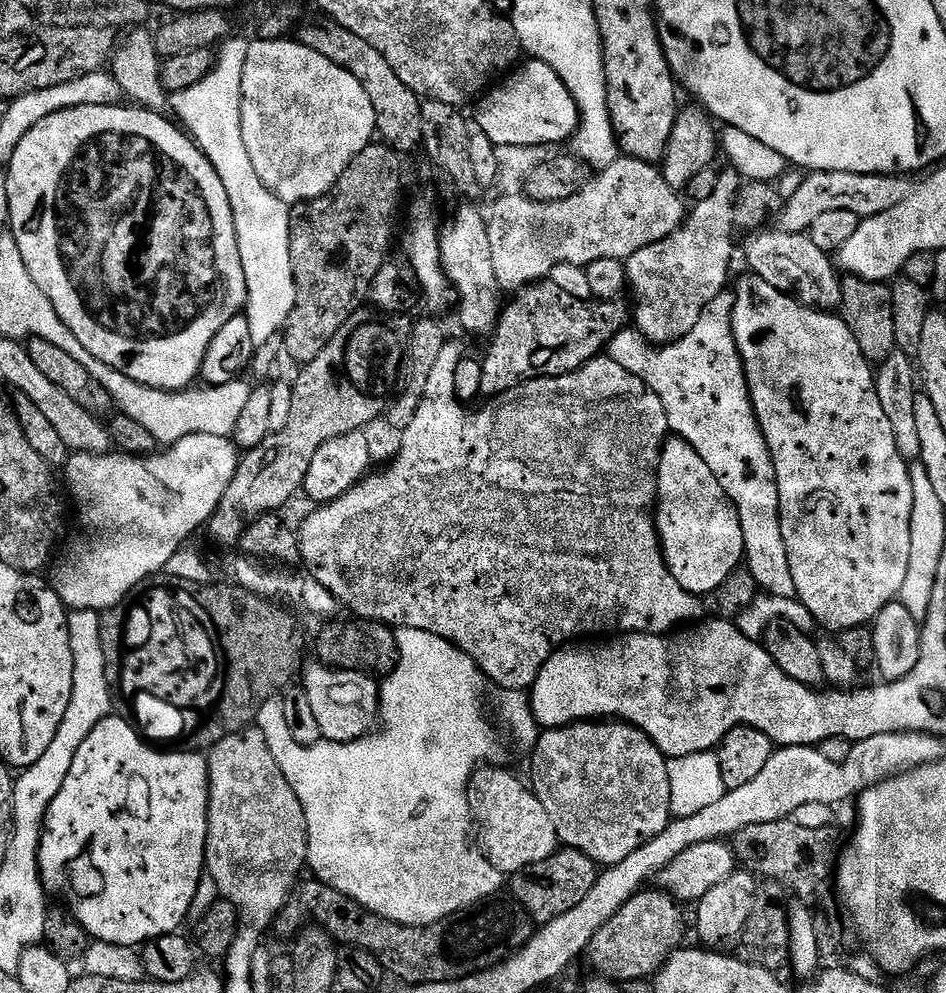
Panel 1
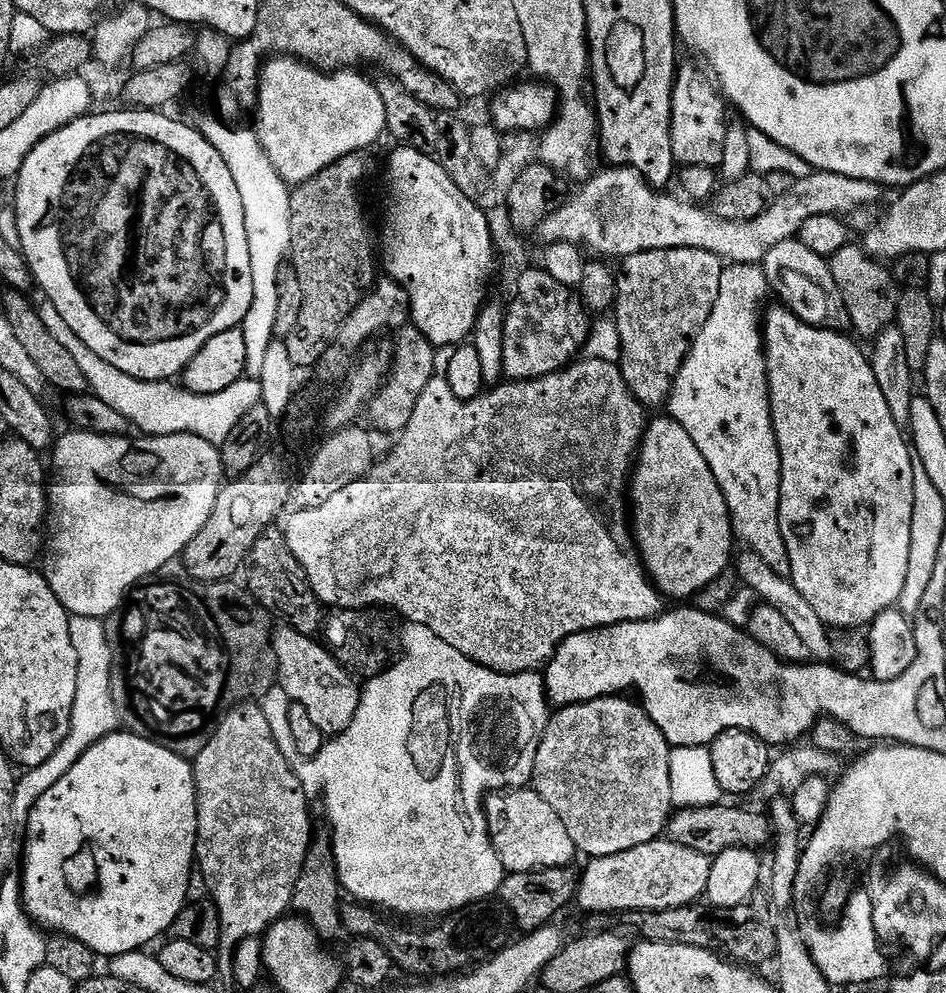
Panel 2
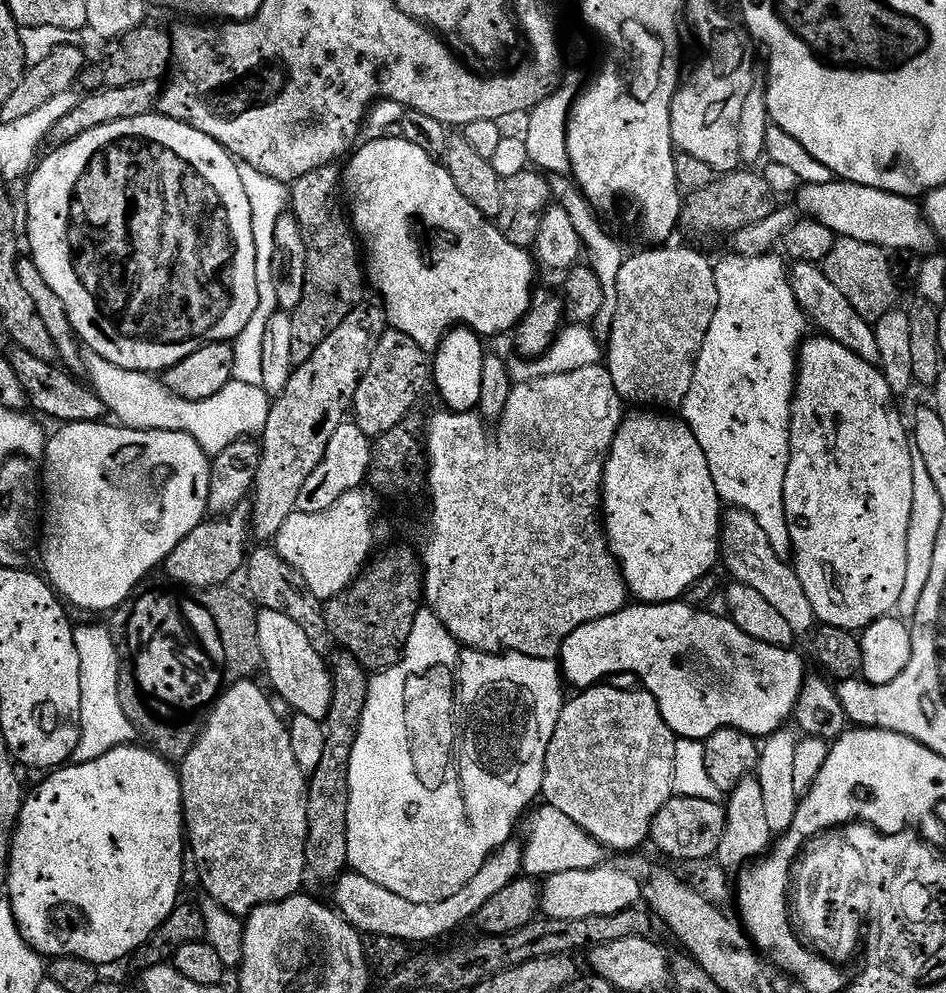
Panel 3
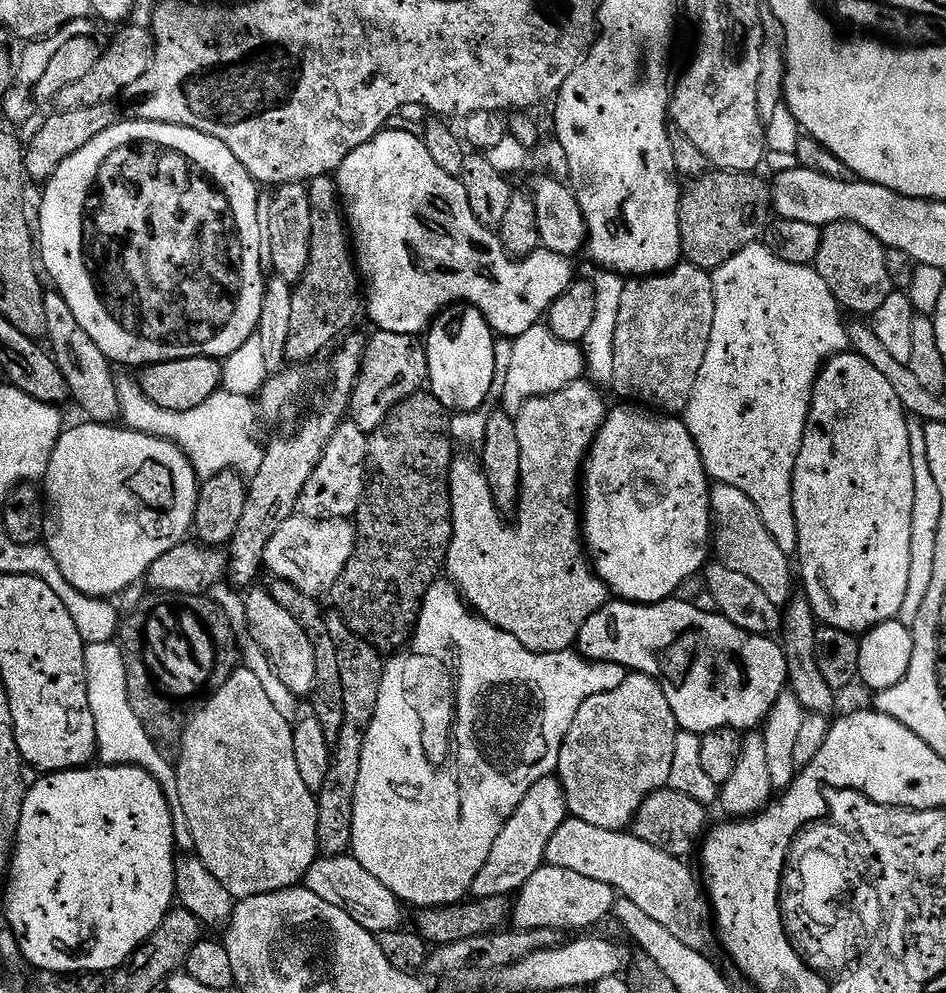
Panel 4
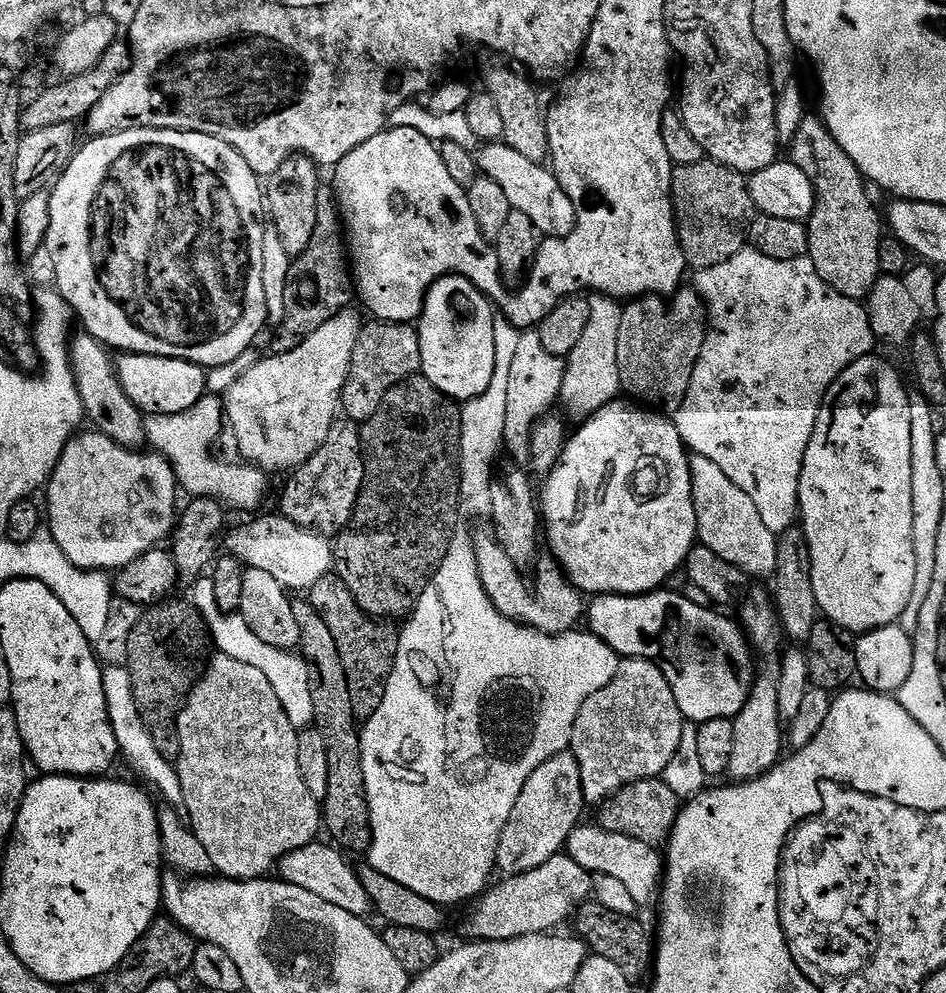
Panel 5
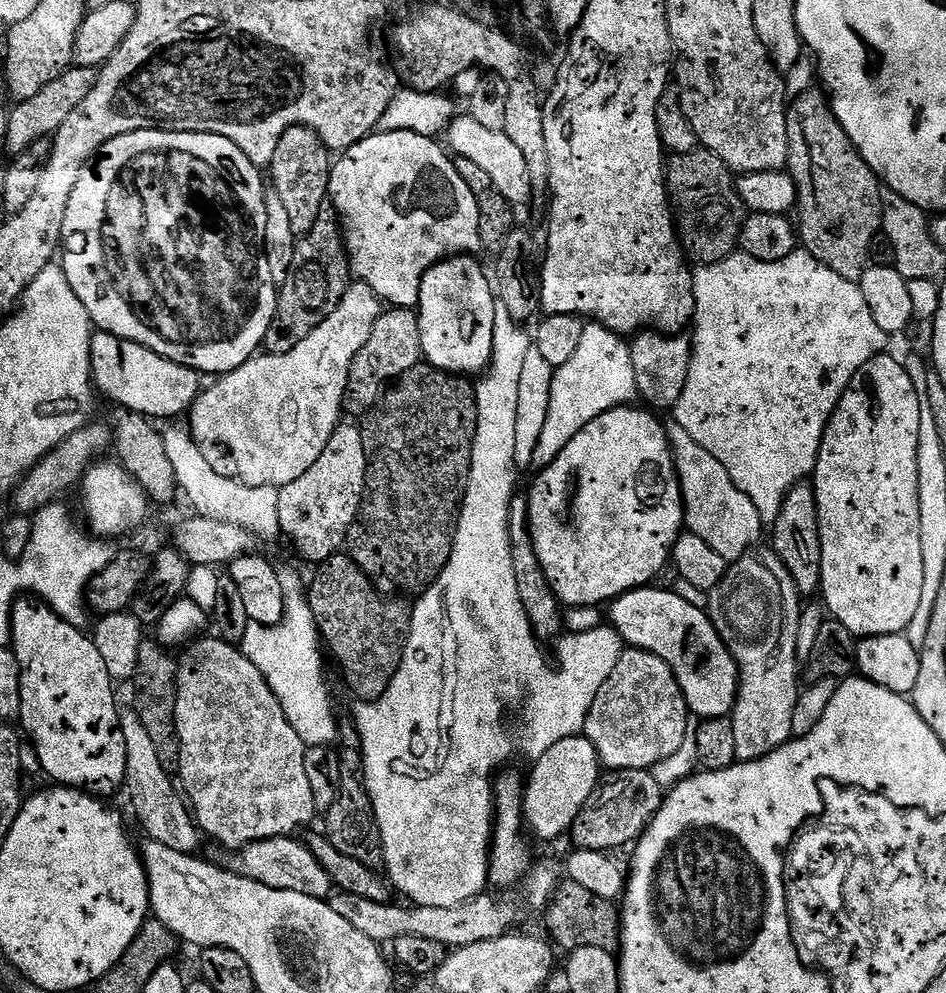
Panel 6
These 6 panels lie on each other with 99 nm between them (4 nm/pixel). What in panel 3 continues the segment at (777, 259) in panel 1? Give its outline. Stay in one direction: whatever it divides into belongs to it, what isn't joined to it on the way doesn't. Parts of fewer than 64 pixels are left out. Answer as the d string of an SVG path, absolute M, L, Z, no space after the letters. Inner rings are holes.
M793 263L790 268L790 279L792 289L800 303L800 309L815 327L816 324L820 327L819 331L823 335L827 336L829 340L846 346L846 350L858 354L858 358L879 365L880 355L878 354L875 327L869 321L864 320L862 314L858 314L858 310L854 310L854 306L850 306L850 302L846 302L846 297L834 287L834 282L830 282L830 278L826 278L821 265Z

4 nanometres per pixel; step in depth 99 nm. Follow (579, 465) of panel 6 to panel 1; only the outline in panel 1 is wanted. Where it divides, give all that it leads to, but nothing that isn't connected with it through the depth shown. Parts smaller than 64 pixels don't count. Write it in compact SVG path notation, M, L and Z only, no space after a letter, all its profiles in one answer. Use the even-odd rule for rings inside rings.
M669 438L664 444L658 466L655 517L656 532L660 536L660 548L664 551L664 561L670 574L674 574L678 586L682 586L682 590L704 598L720 588L732 571L741 567L744 560L744 539L738 510L734 502L730 502L726 490L718 486L718 478L714 478L714 470L710 470L710 466L702 462L698 450L694 450L690 442Z

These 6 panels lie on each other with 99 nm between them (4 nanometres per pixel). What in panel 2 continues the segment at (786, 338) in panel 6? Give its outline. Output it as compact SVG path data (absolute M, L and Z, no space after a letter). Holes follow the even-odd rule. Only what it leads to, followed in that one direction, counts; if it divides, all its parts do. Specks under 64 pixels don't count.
M729 263L725 267L720 279L718 302L714 302L714 310L706 326L696 336L688 357L684 359L682 370L676 375L666 412L683 426L690 438L694 438L694 446L702 450L702 458L706 458L706 466L710 466L726 498L735 539L739 543L741 540L750 551L758 554L758 558L762 558L762 562L766 562L774 574L791 577L786 542L782 542L780 525L782 462L778 438L772 425L772 403L768 397L768 367L762 335L762 308L760 312L760 303L767 296L770 296L770 289L761 265Z

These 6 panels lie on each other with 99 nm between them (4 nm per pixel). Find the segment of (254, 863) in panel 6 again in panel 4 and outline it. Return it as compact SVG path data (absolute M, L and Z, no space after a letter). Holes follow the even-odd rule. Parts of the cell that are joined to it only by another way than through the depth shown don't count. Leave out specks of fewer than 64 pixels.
M351 854L321 855L312 863L305 874L303 887L309 888L322 902L330 902L330 906L338 906L338 910L346 910L358 926L367 932L379 934L381 932L394 932L401 927L404 920L405 905L394 893L386 890L370 870L366 870Z

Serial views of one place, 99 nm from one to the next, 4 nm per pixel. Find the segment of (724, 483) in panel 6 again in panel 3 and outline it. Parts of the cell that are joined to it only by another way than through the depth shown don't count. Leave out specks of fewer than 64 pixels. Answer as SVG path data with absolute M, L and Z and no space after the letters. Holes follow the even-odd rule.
M733 507L723 513L720 522L720 554L722 564L728 567L732 575L731 579L737 584L758 590L758 594L767 598L782 613L782 618L790 622L790 630L794 630L797 637L803 638L808 631L809 635L817 627L814 606L810 606L810 598L806 598L806 590L802 590L802 582L795 567L774 554L774 546L770 546L770 538L766 538L762 526L758 526L754 514Z

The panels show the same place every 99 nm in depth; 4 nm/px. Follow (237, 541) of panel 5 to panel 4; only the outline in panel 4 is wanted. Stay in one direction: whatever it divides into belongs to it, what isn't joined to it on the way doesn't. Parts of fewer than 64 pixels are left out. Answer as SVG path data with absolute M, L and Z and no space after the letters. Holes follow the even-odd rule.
M294 515L276 531L264 551L264 567L277 580L290 582L298 586L302 594L317 598L329 595L338 582L346 562L356 549L356 526L351 519L347 520L311 520L309 516Z

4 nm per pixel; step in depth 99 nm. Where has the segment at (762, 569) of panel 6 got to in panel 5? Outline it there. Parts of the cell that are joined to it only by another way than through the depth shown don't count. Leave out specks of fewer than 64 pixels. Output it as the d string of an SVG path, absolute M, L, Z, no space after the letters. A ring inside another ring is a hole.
M750 588L743 593L744 605L740 608L738 620L744 629L744 635L748 637L753 653L762 663L759 665L756 682L752 685L752 693L746 706L732 720L734 755L730 757L730 766L726 773L727 779L732 782L757 780L759 776L766 775L780 763L782 759L780 751L786 748L786 732L778 712L778 682L782 652L780 643L785 643L786 637L781 629L780 618L769 589L767 592L764 588Z

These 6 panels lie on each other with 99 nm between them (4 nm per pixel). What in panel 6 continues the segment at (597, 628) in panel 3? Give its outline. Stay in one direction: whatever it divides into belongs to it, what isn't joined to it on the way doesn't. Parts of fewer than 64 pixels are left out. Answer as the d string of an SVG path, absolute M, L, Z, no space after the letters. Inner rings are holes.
M645 586L611 601L611 627L629 648L641 648L666 662L678 678L678 686L693 717L713 720L728 716L736 704L740 671L714 622L705 610L690 605L673 590Z

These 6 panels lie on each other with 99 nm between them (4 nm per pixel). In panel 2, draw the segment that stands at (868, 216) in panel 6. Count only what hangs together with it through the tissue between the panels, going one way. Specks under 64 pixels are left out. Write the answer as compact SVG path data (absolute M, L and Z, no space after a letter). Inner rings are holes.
M849 242L845 248L838 250L838 254L830 257L830 263L834 282L838 282L846 310L850 310L852 332L857 337L865 336L868 342L875 341L882 330L893 327L902 291L900 285L881 261L869 256L856 242Z

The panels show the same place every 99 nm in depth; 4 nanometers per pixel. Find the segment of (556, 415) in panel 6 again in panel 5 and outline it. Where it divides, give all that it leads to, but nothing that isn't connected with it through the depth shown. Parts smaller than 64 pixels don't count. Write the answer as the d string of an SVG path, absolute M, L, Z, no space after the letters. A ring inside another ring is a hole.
M603 294L590 299L590 322L578 341L578 346L566 357L564 381L560 391L559 403L565 404L579 418L593 416L603 408L609 407L616 395L621 395L620 375L618 374L618 330L622 330L621 301L613 300Z

